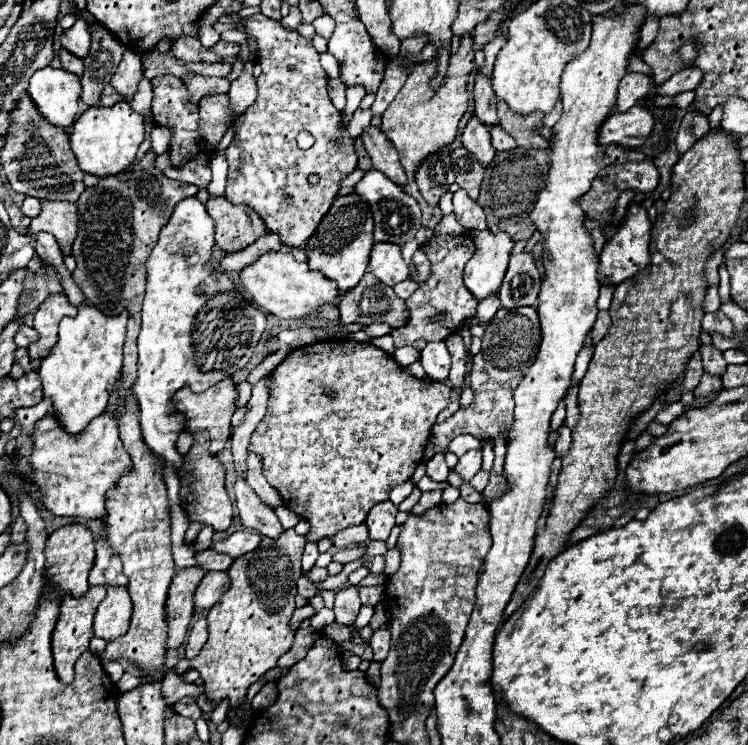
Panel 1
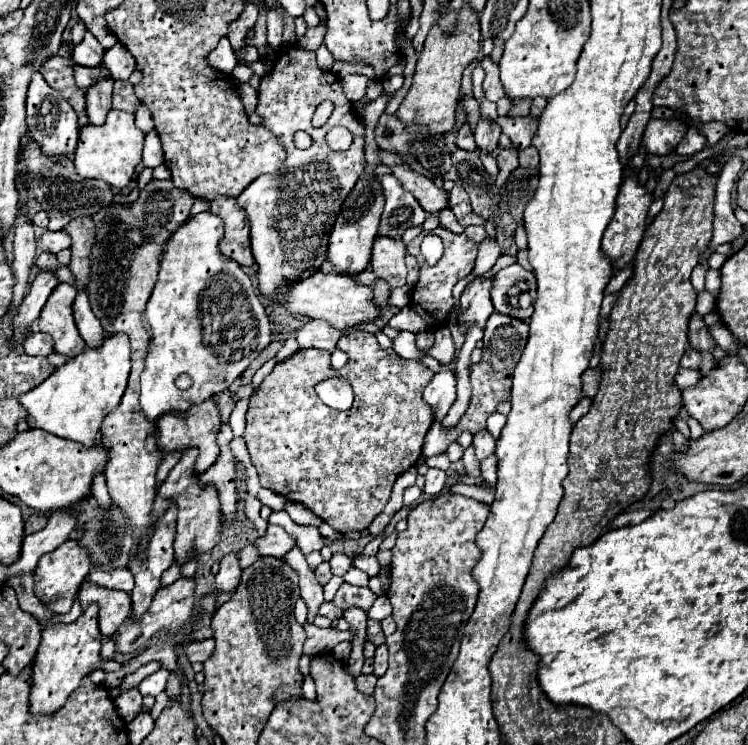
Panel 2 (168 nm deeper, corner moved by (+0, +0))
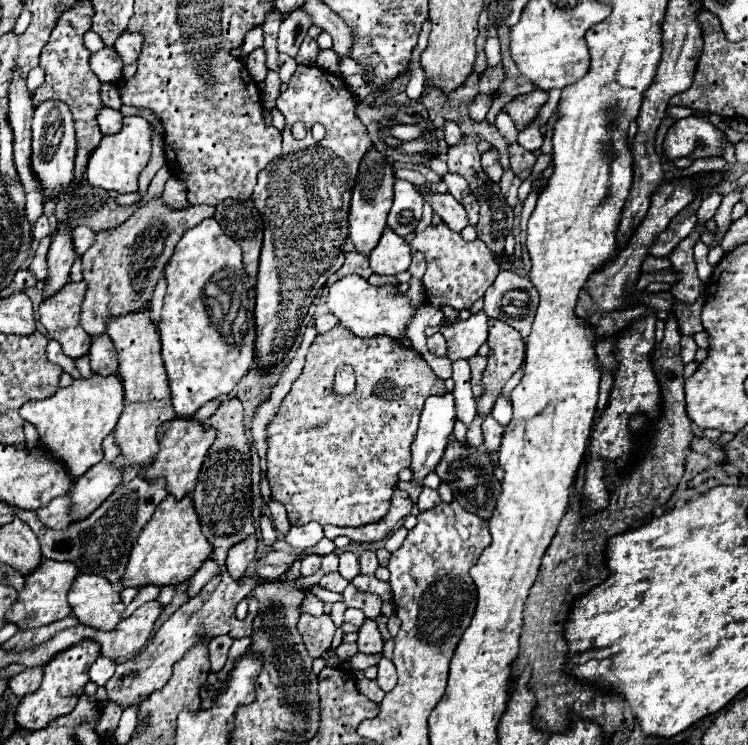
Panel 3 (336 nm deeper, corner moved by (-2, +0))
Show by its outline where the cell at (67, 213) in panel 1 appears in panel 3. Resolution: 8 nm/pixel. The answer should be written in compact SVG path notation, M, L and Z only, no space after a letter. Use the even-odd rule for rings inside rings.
M158 198L154 204L138 208L138 212L134 212L134 216L130 216L130 220L126 220L122 226L96 232L94 244L82 256L82 274L88 284L80 314L82 328L88 334L106 332L106 320L110 316L132 312L134 308L140 308L144 302L148 302L158 276L174 252L176 242L188 228L200 224L200 220L208 216L214 216L212 206L172 210Z

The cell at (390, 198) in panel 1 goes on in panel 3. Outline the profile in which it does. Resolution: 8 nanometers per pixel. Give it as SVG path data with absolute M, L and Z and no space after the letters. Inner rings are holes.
M396 180L394 184L394 202L388 214L388 226L398 236L408 236L414 232L416 224L422 218L422 196L418 194L416 186L406 180Z

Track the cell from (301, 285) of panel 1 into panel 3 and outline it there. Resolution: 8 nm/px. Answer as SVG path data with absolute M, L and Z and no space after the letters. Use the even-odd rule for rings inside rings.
M350 274L334 282L326 294L326 306L338 322L356 336L386 334L390 338L404 338L404 328L414 316L406 294L400 294L396 286L372 286L358 274Z

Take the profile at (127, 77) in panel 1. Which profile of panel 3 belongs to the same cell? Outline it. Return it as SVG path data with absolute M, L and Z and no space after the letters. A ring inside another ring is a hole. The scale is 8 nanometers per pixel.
M124 32L116 44L114 44L114 50L118 52L120 60L124 66L128 64L134 64L140 56L140 48L142 48L142 36L140 34L134 34L134 32Z

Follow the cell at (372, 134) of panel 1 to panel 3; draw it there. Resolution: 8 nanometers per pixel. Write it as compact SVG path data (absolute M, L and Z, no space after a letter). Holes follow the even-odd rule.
M422 184L418 186L418 192L424 196L424 200L432 206L434 214L438 214L454 232L460 232L468 220L466 220L466 210L460 202L454 200L452 194L438 194L438 192L432 192L428 184Z

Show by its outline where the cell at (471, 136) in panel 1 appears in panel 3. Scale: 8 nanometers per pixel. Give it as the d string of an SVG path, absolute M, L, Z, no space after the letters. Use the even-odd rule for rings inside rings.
M446 122L444 138L446 138L448 146L454 146L454 144L458 144L464 138L464 134L462 134L462 130L460 130L460 126L456 122Z

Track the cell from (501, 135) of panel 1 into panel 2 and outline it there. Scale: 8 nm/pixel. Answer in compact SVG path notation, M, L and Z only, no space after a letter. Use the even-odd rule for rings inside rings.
M502 150L502 152L498 152L496 160L498 160L498 168L500 168L498 178L496 178L496 186L502 188L502 186L506 186L510 172L518 168L518 152L516 150Z

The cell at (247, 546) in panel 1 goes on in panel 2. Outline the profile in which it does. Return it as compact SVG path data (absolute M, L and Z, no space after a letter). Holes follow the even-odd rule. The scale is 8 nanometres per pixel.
M268 526L268 534L264 538L256 540L256 546L260 548L262 556L284 556L296 546L296 540L282 528L282 526Z

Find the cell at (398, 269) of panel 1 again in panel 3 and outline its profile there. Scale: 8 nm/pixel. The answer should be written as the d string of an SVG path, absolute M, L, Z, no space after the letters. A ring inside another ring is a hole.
M386 228L378 246L370 254L370 268L374 274L396 276L408 270L410 260L412 260L412 250L406 244L406 240L396 232L392 232L390 228Z

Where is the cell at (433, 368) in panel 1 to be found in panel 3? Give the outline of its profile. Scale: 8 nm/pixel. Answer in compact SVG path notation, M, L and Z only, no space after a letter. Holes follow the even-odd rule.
M444 392L440 396L430 396L424 404L420 416L420 428L416 440L412 444L412 470L414 480L422 484L422 478L430 474L440 462L446 438L452 434L456 422L456 402L452 392Z

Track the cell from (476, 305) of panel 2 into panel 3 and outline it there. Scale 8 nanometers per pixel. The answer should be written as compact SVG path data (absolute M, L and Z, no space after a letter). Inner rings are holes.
M480 310L466 320L456 320L454 324L442 326L440 332L448 342L448 358L468 360L488 338L488 316Z

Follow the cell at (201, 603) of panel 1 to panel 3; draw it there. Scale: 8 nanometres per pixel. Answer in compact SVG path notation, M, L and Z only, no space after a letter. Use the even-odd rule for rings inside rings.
M250 536L244 542L238 542L236 546L230 548L226 558L226 570L234 580L240 580L244 576L248 564L254 560L254 552L256 552L256 536Z

